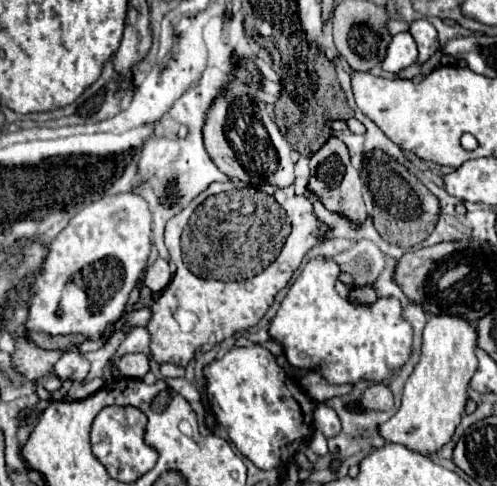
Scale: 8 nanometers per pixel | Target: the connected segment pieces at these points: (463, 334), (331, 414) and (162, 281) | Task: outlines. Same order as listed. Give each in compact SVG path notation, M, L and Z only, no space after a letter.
M446 314L428 320L420 362L404 386L400 410L380 426L382 436L388 442L398 442L422 456L436 454L444 444L448 444L464 414L468 402L466 390L478 366L474 350L476 330L470 322Z
M320 404L316 414L314 414L314 424L316 424L316 430L320 430L326 438L332 438L332 436L338 436L340 434L340 420L336 416L336 412L332 408L328 408L326 404Z
M158 258L152 266L148 266L148 270L146 270L146 274L144 274L144 284L146 284L154 294L162 292L162 290L170 284L170 280L172 280L170 266L168 266L168 262L162 260L162 258Z

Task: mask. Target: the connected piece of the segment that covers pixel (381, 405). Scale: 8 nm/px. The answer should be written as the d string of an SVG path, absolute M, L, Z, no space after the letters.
M376 384L370 386L364 394L362 394L362 406L368 410L390 410L394 406L394 396L390 392L390 388Z

